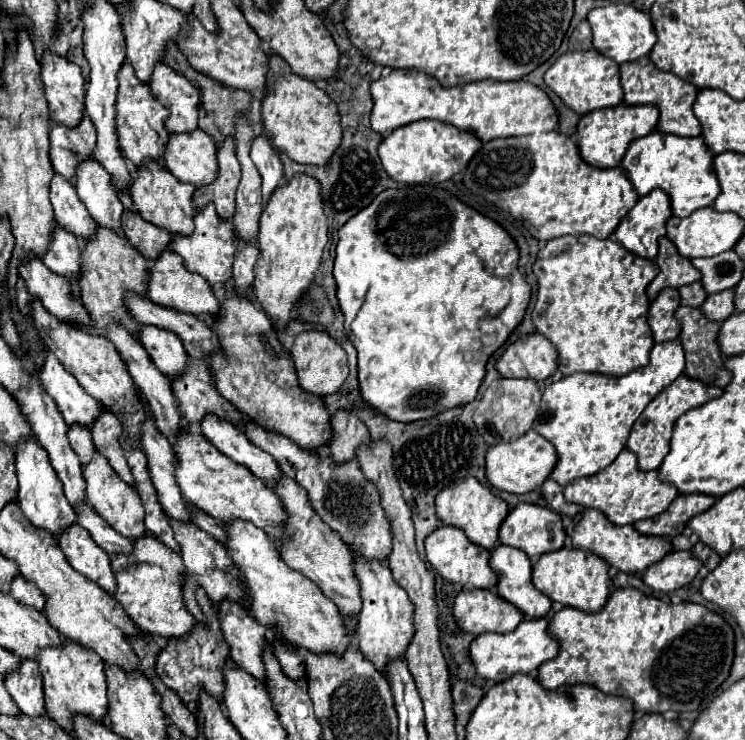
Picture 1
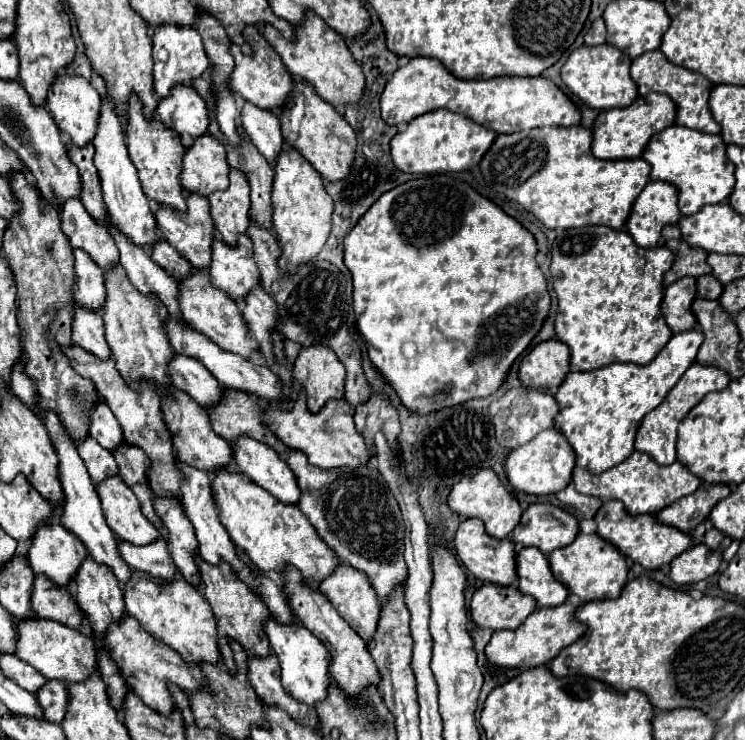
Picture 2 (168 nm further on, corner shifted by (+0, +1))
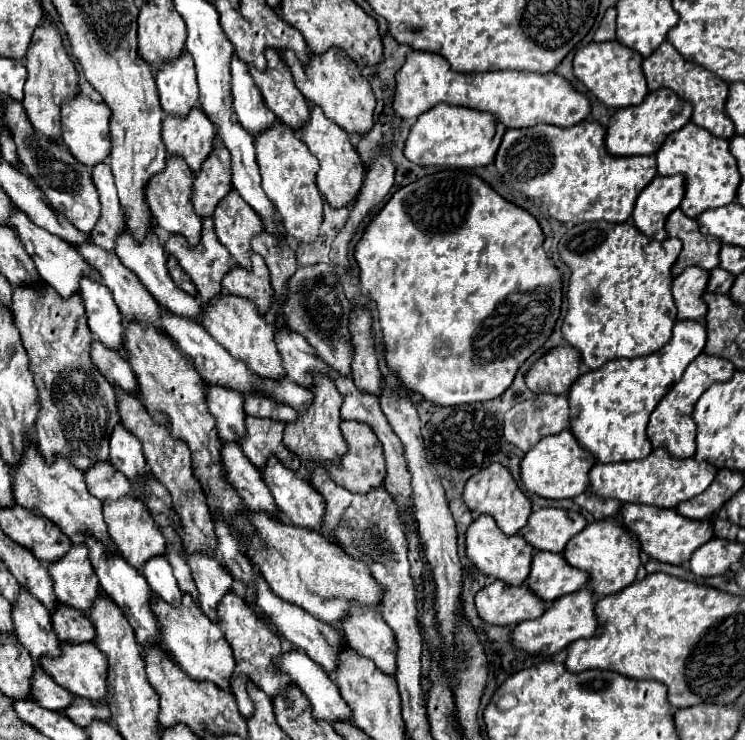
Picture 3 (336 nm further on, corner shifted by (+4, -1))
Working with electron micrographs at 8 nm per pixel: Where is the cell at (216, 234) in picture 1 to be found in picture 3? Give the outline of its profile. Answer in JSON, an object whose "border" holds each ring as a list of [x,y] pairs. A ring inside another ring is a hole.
{"border":[[[256,253],[252,255],[252,269],[248,271],[242,267],[232,267],[232,271],[222,281],[222,287],[230,295],[254,301],[260,307],[260,315],[266,315],[270,311],[270,301],[274,301],[268,269]]]}

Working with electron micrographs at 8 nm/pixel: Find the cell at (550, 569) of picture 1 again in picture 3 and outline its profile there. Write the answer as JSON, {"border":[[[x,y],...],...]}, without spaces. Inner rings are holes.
{"border":[[[602,519],[602,521],[594,521],[590,525],[586,525],[566,545],[564,557],[572,567],[578,567],[590,575],[588,587],[594,591],[596,597],[612,595],[612,593],[618,593],[624,587],[628,587],[636,579],[638,567],[642,565],[638,539],[634,535],[630,535],[630,531],[624,525],[620,525],[618,521],[612,521],[612,519]]]}

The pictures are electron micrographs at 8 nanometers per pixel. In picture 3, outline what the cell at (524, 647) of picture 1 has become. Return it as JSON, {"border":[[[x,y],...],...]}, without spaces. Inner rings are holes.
{"border":[[[584,587],[580,591],[574,591],[570,595],[558,597],[548,605],[542,617],[534,621],[522,621],[514,633],[512,633],[512,643],[518,645],[518,649],[524,649],[528,653],[540,653],[540,655],[554,655],[562,649],[566,649],[570,643],[582,637],[592,637],[598,627],[598,619],[594,617],[594,591]]]}

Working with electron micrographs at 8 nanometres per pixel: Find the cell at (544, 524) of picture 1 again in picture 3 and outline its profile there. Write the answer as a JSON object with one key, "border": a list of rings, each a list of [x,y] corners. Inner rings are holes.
{"border":[[[540,509],[534,511],[528,519],[528,525],[520,531],[520,535],[536,549],[562,553],[566,543],[580,533],[586,525],[586,519],[576,511],[566,509]]]}

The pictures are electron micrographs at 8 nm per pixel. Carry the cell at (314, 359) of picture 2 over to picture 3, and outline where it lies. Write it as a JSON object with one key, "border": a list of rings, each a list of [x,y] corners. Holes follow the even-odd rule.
{"border":[[[324,375],[314,377],[312,393],[314,393],[312,407],[310,409],[300,409],[298,411],[298,421],[286,425],[284,445],[292,453],[296,453],[304,463],[318,463],[318,465],[334,463],[334,465],[340,465],[340,457],[348,449],[344,437],[342,437],[342,431],[340,431],[340,423],[342,423],[342,419],[340,419],[340,401],[342,401],[342,395],[334,387],[334,381],[324,377]]]}

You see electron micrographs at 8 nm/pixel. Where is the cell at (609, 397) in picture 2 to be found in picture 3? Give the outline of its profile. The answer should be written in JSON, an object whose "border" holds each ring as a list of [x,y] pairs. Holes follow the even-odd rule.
{"border":[[[676,321],[672,329],[672,339],[656,353],[636,359],[614,359],[602,365],[596,371],[584,373],[572,385],[568,393],[570,401],[570,427],[578,437],[582,447],[586,447],[598,463],[622,463],[630,459],[644,459],[652,453],[650,439],[646,437],[646,427],[652,411],[660,403],[660,399],[670,391],[670,387],[682,377],[686,367],[704,351],[706,345],[706,325],[702,321]]]}

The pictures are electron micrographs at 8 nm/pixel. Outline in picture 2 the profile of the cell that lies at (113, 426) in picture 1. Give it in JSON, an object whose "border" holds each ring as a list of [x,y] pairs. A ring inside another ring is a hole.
{"border":[[[122,443],[120,447],[116,447],[112,451],[116,463],[118,463],[118,471],[120,477],[126,481],[126,485],[134,491],[134,495],[138,497],[140,505],[142,505],[142,513],[160,529],[158,517],[154,513],[152,507],[152,491],[148,487],[148,479],[146,479],[146,467],[148,467],[148,459],[146,453],[140,447],[130,447],[128,443]]]}

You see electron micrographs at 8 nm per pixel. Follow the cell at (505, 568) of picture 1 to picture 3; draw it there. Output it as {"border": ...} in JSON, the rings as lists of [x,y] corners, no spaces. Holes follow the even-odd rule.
{"border":[[[536,551],[532,559],[532,571],[528,577],[528,587],[550,605],[554,599],[574,593],[588,583],[588,575],[558,555],[550,551]]]}

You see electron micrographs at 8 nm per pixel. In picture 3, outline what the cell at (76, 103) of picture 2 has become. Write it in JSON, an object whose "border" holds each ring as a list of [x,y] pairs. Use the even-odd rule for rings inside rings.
{"border":[[[76,95],[74,101],[62,105],[62,143],[84,165],[98,165],[110,155],[110,107],[104,103],[92,103],[86,95]]]}

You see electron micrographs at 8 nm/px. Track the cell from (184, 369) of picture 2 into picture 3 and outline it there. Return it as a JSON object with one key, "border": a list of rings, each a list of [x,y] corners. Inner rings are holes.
{"border":[[[208,385],[206,397],[210,413],[216,417],[216,425],[222,433],[222,439],[238,443],[246,435],[244,397],[218,385]]]}

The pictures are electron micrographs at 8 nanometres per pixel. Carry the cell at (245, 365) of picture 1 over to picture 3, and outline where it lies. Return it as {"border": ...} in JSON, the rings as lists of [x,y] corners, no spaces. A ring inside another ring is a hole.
{"border":[[[342,421],[342,433],[348,443],[348,453],[342,457],[342,467],[326,465],[326,471],[330,473],[332,481],[338,485],[354,491],[354,493],[368,493],[370,489],[382,487],[384,477],[386,477],[386,467],[384,467],[384,455],[382,455],[382,445],[370,425],[360,423],[360,421]]]}

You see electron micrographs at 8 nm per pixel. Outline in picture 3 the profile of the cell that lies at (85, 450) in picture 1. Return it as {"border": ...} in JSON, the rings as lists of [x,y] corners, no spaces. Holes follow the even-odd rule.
{"border":[[[98,463],[90,471],[86,471],[86,485],[88,491],[100,501],[116,501],[130,495],[130,481],[110,463]]]}

